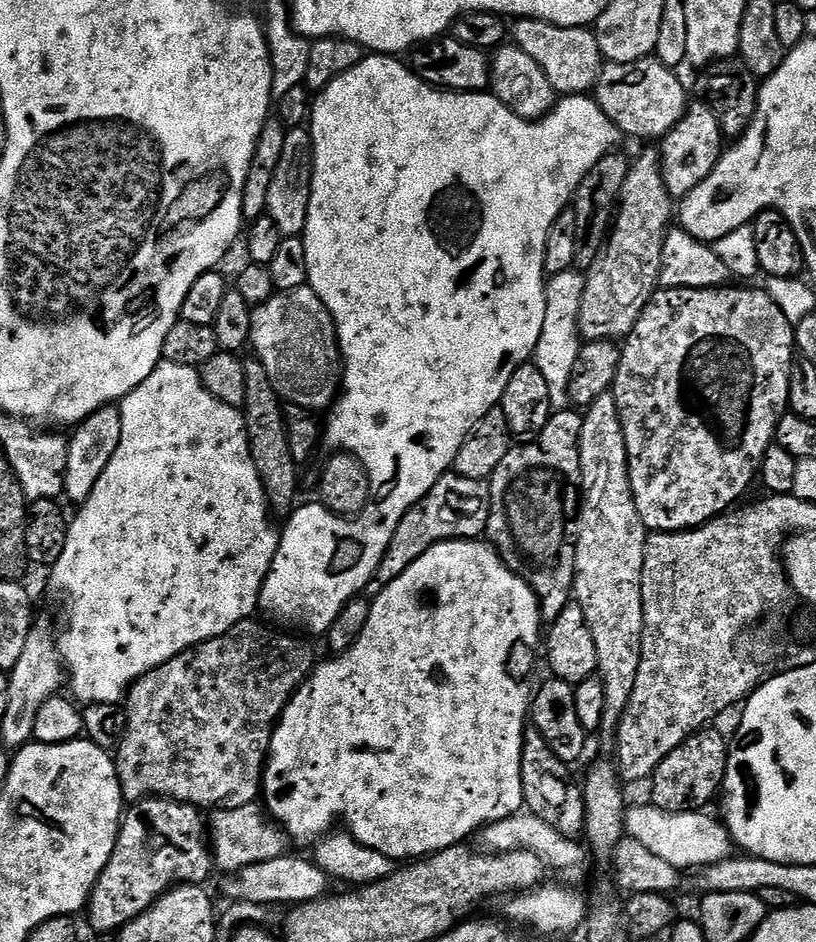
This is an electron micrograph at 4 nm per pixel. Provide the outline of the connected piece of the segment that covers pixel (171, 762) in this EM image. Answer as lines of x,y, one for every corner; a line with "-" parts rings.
249,618
236,624
226,634
210,638
193,648
187,648
174,658
170,658
162,666
150,670
144,676
139,676
128,690
126,707
128,710
128,725
126,734
122,738
120,747
115,749
116,773
122,786
125,801
135,802
149,798
163,798
166,800
181,800
183,804
192,804
201,810
216,810
219,808
237,808
247,804
257,803
262,796
264,782
264,766
268,758
268,748
272,745
272,731
276,722
283,714
284,708
292,700
292,695
300,689
300,685
312,675
314,659
312,652
303,644
305,641
299,635
289,634
284,630
277,630
267,623
259,624
256,618

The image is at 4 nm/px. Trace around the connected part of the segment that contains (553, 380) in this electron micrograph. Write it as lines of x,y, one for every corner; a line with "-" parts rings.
576,270
558,274
547,281
544,293
546,322
542,322
542,334
538,338
534,363
538,366
538,370
542,370
542,378
546,378
546,387
550,389
553,409
564,410
569,407
570,374
574,370
574,362
578,362
578,354
582,347
578,314
582,306
584,276

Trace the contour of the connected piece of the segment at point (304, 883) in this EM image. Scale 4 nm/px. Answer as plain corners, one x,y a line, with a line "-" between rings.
291,854
244,867
240,871
229,873
224,880
222,888
229,901
246,901
267,906
295,906
319,900
327,893
327,886
330,886
325,873
311,859
304,860

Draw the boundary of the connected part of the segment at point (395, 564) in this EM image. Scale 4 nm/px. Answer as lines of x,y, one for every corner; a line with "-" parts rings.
455,474
444,475
415,503
409,503
406,518
398,519
398,530
394,530
394,538
390,538
390,546
378,566
375,581
364,588
363,595
375,598
381,588
410,570
410,566
414,566
414,562
418,562
418,558
422,558
422,554
426,554
426,550
436,544
447,540
474,540
483,537
488,531
491,497
492,485
487,480
462,478

